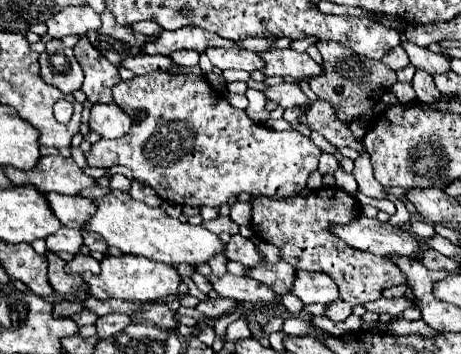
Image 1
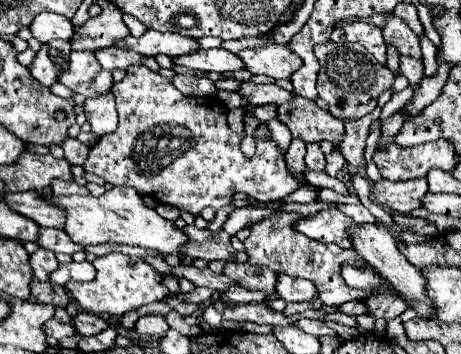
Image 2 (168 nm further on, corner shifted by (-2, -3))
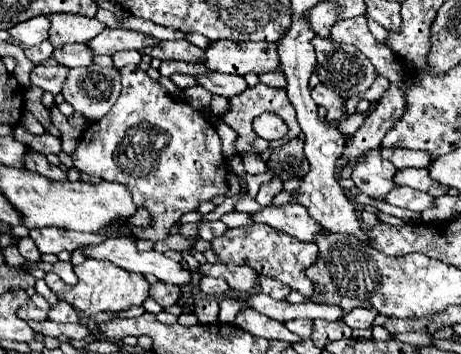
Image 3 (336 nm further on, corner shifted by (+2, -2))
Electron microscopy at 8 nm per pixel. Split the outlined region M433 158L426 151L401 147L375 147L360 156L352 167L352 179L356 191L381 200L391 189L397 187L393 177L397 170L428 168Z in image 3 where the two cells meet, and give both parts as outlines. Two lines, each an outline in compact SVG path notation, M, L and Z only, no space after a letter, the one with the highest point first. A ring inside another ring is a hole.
M381 146L382 159L393 163L396 170L407 168L428 168L433 158L426 151L412 150L401 147Z
M375 147L360 156L352 167L352 179L356 191L365 193L368 197L381 200L391 189L397 187L393 180L396 167L387 159L382 159L381 147Z

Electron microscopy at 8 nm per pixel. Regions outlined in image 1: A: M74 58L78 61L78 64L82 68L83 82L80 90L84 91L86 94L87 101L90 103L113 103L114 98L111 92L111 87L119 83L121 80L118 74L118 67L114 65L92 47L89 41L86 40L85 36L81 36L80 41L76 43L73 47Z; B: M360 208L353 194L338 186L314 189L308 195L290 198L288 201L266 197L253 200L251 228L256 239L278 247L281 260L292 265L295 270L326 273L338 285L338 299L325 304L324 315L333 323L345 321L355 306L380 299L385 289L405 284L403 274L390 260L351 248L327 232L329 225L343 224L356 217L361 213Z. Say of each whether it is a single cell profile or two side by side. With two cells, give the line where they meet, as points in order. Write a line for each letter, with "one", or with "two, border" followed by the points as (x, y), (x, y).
A: one
B: one

